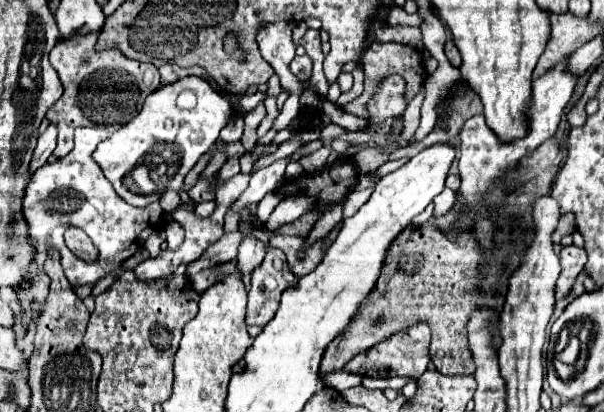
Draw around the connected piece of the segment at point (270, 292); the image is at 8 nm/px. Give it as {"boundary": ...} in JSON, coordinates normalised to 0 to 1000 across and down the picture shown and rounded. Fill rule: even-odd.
{"boundary":[[[445,600],[439,633],[416,667],[406,784],[429,794],[442,789],[462,745],[465,711],[478,701],[478,692],[492,692],[492,682],[495,672],[478,658],[472,619],[462,604]]]}

